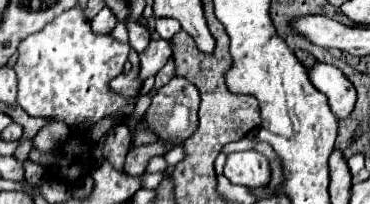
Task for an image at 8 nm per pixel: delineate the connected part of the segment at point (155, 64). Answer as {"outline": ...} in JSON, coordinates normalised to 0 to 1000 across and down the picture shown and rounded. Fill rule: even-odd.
{"outline":[[[408,196],[397,245],[381,265],[381,382],[397,392],[403,373],[424,363],[457,294],[462,255],[462,196]]]}

